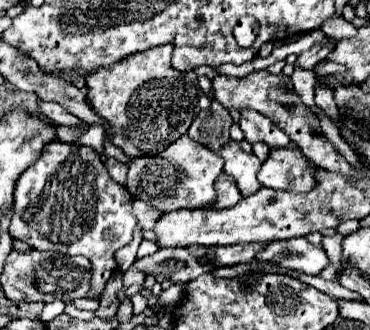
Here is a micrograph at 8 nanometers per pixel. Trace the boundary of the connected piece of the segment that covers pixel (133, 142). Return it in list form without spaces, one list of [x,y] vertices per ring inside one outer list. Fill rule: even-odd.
[[[161,45],[157,49],[145,49],[145,53],[133,53],[133,57],[125,57],[117,65],[109,69],[97,69],[97,73],[87,75],[87,99],[89,105],[109,121],[107,137],[113,145],[125,151],[127,157],[149,157],[167,149],[173,141],[187,133],[197,105],[197,85],[181,71],[173,69],[171,65],[171,51],[173,45]]]

